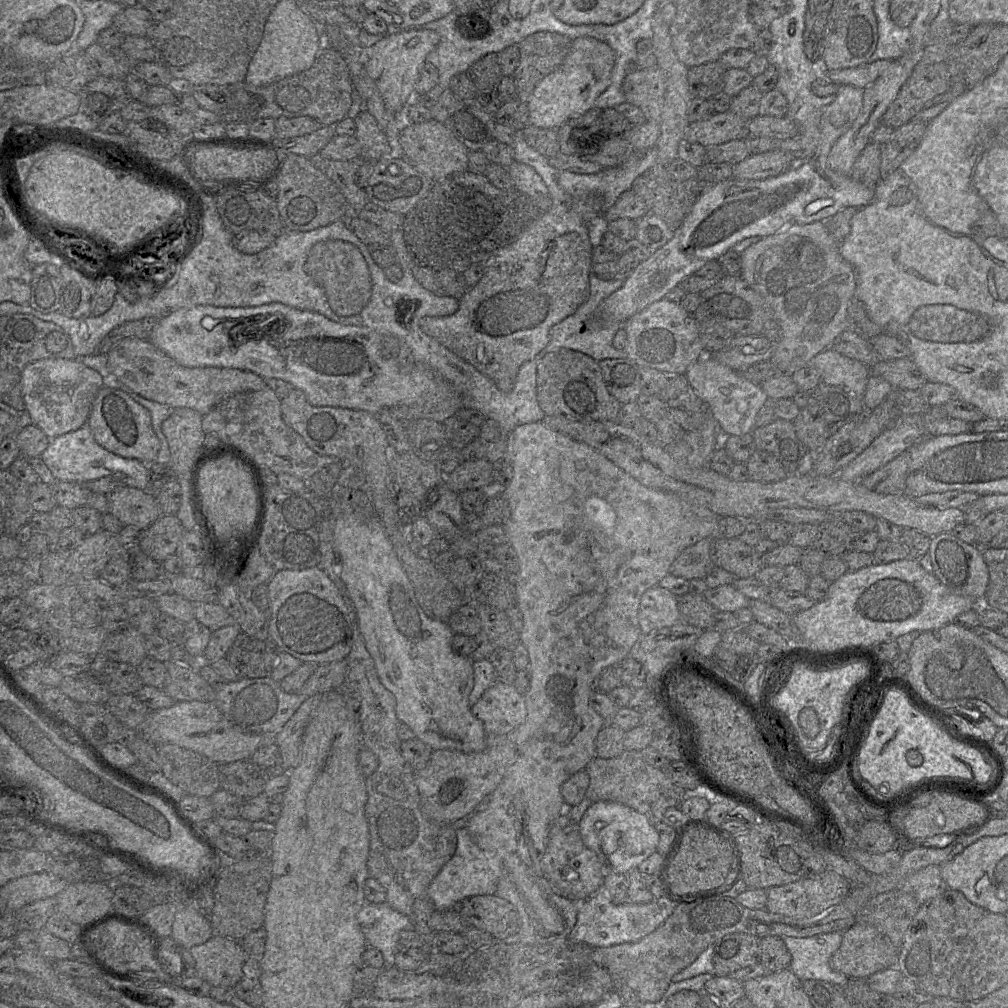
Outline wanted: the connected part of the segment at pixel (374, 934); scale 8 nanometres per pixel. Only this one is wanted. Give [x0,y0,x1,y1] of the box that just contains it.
[365,903,414,967]

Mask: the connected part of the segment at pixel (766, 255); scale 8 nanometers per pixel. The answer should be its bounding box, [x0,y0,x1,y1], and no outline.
[741,221,857,375]

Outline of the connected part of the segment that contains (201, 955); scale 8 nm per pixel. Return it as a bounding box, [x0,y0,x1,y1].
[189,935,247,987]

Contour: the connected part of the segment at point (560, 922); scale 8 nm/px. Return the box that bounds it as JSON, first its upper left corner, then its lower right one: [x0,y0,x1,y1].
[467,421,720,945]

